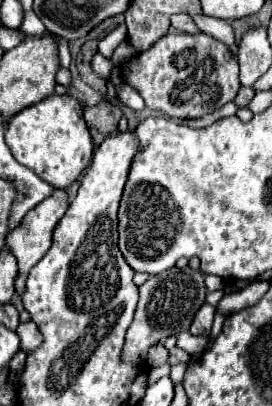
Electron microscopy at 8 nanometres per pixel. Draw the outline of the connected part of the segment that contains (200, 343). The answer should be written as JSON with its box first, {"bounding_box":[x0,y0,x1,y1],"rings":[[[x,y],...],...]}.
{"bounding_box":[176,331,208,355],"rings":[[[182,331],[182,333],[178,333],[178,343],[176,345],[180,349],[188,351],[190,355],[196,355],[206,347],[206,343],[208,343],[208,335],[206,337],[196,337],[190,331]]]}

